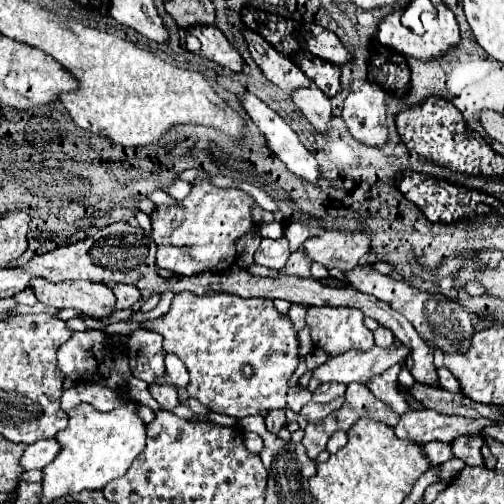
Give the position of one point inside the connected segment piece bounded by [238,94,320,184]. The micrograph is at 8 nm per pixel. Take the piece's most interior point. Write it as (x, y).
(281, 139)

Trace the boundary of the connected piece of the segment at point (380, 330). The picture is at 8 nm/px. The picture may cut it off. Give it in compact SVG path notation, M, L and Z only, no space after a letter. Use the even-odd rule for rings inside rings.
M378 326L374 330L374 338L376 338L376 346L382 346L382 348L394 344L394 334L388 328L384 328L384 326Z

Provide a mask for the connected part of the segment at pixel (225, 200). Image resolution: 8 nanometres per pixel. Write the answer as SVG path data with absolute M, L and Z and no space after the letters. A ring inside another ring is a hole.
M196 178L190 182L190 194L174 206L158 204L150 214L152 238L158 246L158 266L174 270L180 276L200 272L224 272L236 262L236 240L254 230L254 198L244 190L218 188L212 180Z

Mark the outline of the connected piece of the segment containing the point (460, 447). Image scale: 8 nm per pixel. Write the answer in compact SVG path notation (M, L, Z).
M460 436L460 438L452 440L452 450L454 450L456 458L464 460L464 464L482 466L484 464L482 454L480 454L482 444L484 444L484 438L480 438L480 436Z

